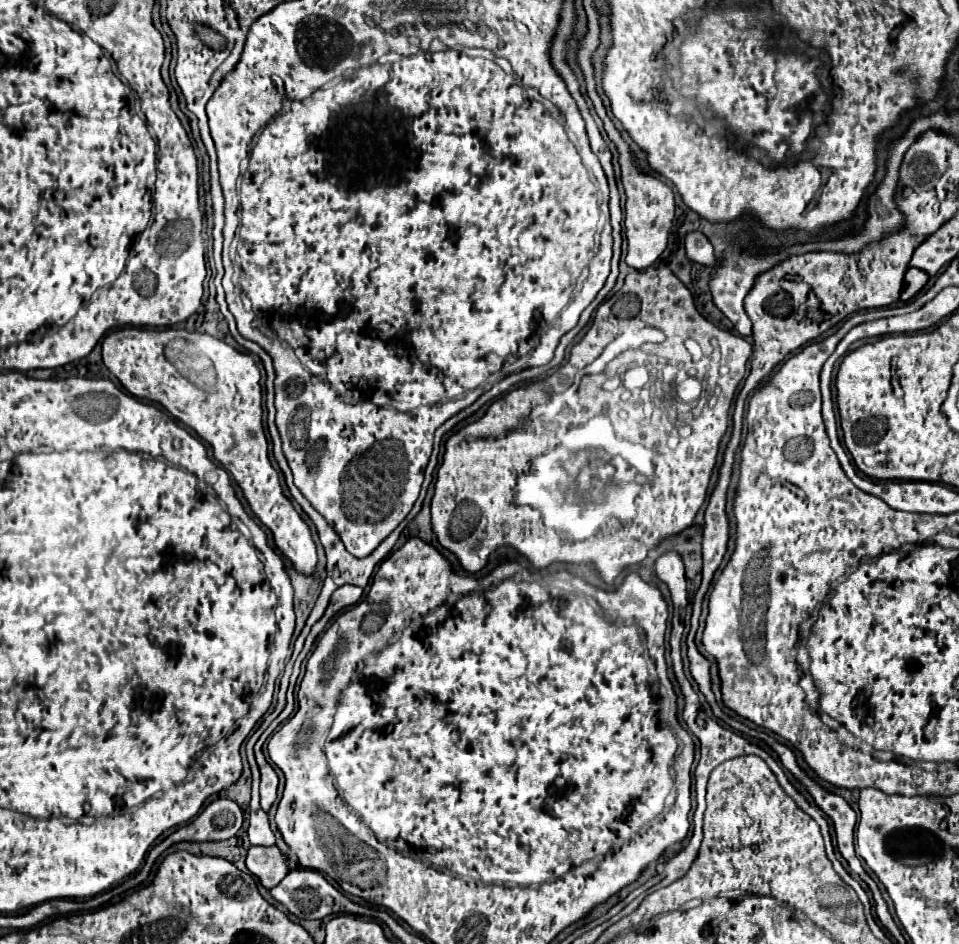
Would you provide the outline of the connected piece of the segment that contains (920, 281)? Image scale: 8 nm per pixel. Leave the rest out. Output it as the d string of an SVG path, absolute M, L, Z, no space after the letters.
M908 268L906 276L904 276L904 288L902 288L900 300L906 302L906 300L914 298L924 288L926 282L928 282L928 274L924 270L920 270L920 268Z

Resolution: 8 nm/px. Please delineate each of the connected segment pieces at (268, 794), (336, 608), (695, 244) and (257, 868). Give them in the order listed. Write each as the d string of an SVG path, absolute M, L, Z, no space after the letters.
M262 778L260 780L260 804L268 812L270 806L276 800L276 788L278 788L278 778Z
M340 586L338 590L334 590L326 614L334 616L334 614L342 612L344 608L350 608L352 604L356 604L360 600L360 596L362 596L362 588L358 588L358 586Z
M698 230L688 232L684 242L686 242L686 254L692 262L698 262L698 264L704 264L704 266L714 266L716 264L714 248L702 232L698 232Z
M250 846L246 856L246 868L260 878L262 886L274 888L290 870L288 856L278 846Z

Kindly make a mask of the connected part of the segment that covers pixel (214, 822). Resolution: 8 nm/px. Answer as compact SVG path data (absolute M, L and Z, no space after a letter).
M218 798L218 800L214 800L212 804L206 806L206 810L204 810L196 820L192 820L190 824L178 828L178 832L169 835L166 839L149 850L144 860L145 864L139 869L138 873L134 875L138 876L138 885L147 879L158 857L173 844L178 844L178 842L222 842L222 840L234 838L240 828L242 828L242 810L240 810L240 806L238 806L236 802L232 802L232 800L228 800L228 798Z

